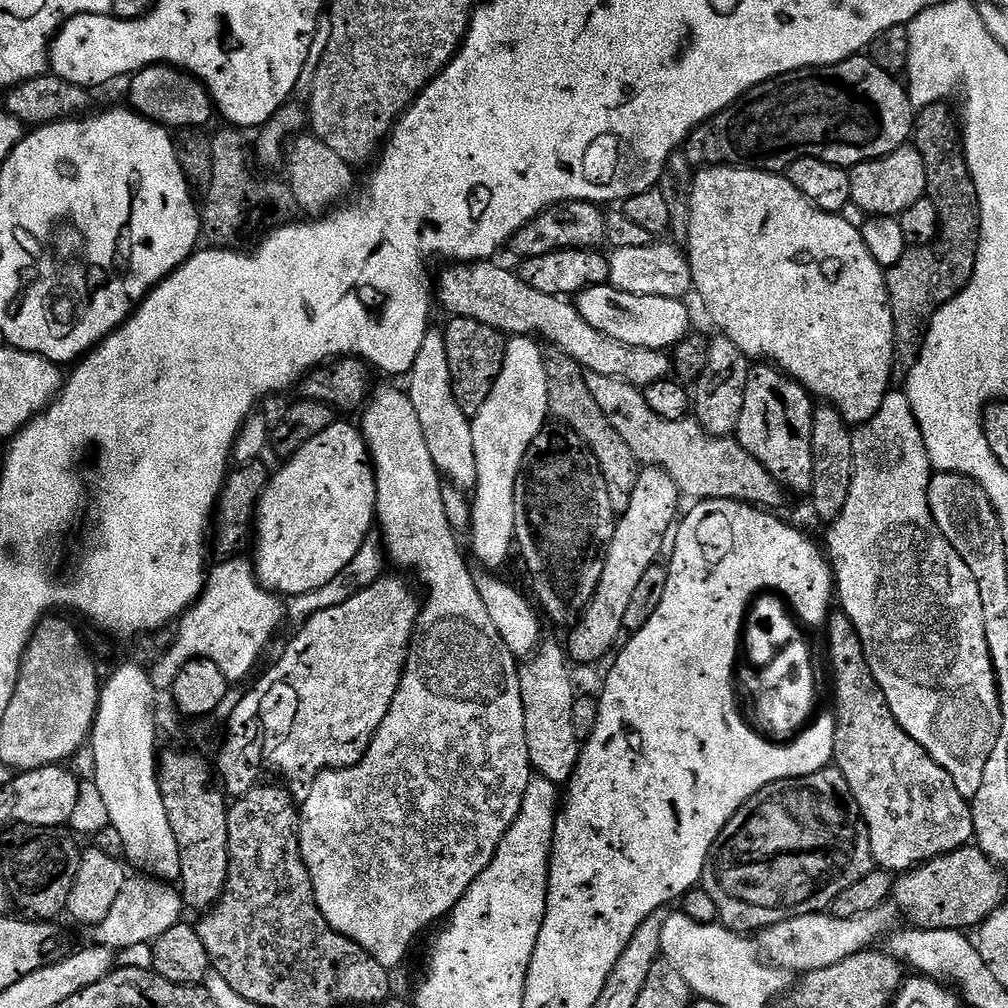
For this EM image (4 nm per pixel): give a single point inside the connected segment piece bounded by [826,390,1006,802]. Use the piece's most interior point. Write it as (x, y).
(914, 603)

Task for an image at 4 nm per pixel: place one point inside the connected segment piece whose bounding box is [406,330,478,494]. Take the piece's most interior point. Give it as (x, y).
(447, 426)

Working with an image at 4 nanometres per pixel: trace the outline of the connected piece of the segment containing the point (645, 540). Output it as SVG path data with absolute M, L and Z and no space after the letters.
M645 467L641 471L634 486L634 494L631 495L630 506L617 519L614 538L608 543L602 582L587 610L569 631L573 632L568 636L568 644L566 640L566 652L571 659L573 656L580 664L596 664L608 651L611 653L617 647L616 639L624 632L624 619L630 598L646 570L650 570L650 566L661 559L663 540L677 523L676 511L680 503L680 491L670 474L660 468Z

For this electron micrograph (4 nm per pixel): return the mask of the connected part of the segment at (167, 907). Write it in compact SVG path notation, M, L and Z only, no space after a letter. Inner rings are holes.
M136 874L125 879L122 894L114 901L114 906L102 922L95 925L95 943L105 948L119 950L119 948L136 948L139 944L151 945L170 926L181 923L183 912L186 912L184 897L179 887L163 880L154 880L151 876Z

